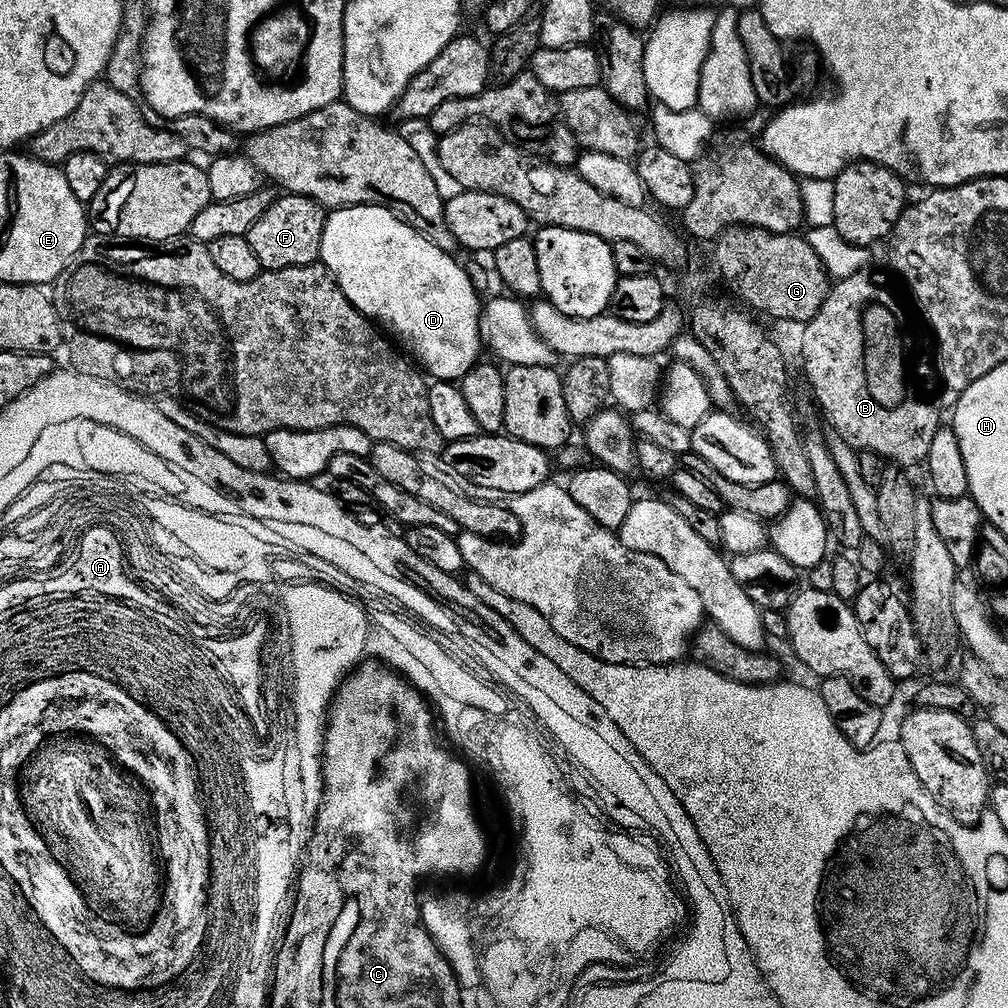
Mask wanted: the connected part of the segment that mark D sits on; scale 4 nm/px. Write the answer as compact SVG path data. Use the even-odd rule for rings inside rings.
M349 204L327 213L319 263L332 273L342 294L350 298L361 314L404 339L403 347L412 348L411 355L429 377L456 382L481 359L482 337L482 304L480 308L476 288L456 258L453 253L434 246L422 233L415 232L389 208L380 204Z

